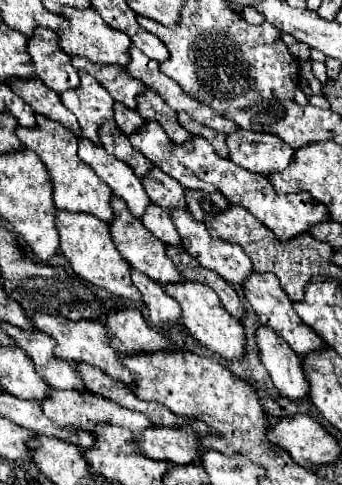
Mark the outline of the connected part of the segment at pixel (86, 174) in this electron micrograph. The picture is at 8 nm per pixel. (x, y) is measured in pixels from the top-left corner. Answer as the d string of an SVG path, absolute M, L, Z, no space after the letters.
M35 114L35 118L37 118L37 126L17 128L17 138L25 144L25 148L33 150L41 158L45 168L49 170L55 206L67 212L87 212L87 214L97 216L103 222L109 222L113 218L113 210L109 204L111 190L107 188L105 182L97 180L95 172L77 156L77 136L73 136L73 132L69 132L65 126L41 114Z

